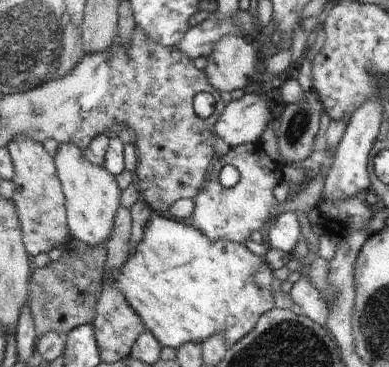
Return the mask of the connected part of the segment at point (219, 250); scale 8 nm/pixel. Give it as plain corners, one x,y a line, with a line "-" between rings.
153,211
137,251
128,254
125,265
117,271
113,285
119,287
127,304
135,309
145,329
153,333
162,347
179,349
183,343
201,343
215,333
223,333
223,339
229,347
253,331
263,314
276,308
274,292
255,283
255,273
263,265
268,265
264,257
254,255
244,245
229,241
211,243
201,231
192,226
161,217

